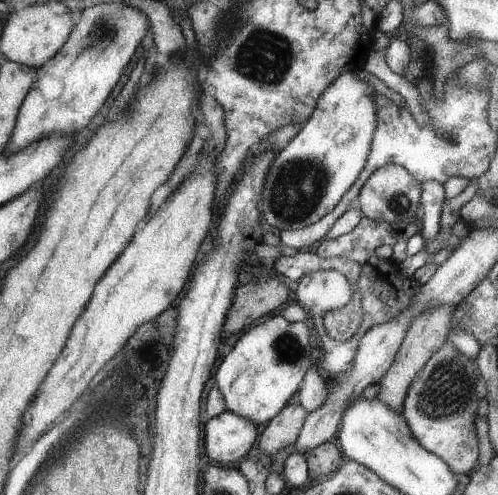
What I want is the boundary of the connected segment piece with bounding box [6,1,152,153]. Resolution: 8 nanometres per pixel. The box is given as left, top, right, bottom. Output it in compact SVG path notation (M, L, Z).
M114 1L86 7L66 44L37 69L35 83L20 105L6 151L22 150L52 133L74 134L86 126L118 84L124 66L136 54L151 25L142 9L128 3Z

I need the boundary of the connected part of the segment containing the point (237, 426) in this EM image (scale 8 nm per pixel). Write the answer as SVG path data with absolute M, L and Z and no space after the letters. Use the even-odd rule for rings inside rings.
M228 410L205 424L204 454L216 464L233 464L244 459L260 432L252 421Z

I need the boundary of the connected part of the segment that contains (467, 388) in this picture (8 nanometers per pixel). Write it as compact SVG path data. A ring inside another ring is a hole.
M446 340L442 348L439 348L438 352L430 357L430 360L414 377L403 400L401 414L414 433L414 438L422 445L423 449L441 458L457 476L468 476L476 468L476 462L478 462L478 437L476 437L475 424L480 400L476 392L479 378L482 376L479 374L476 360L469 359L458 352L458 349Z

